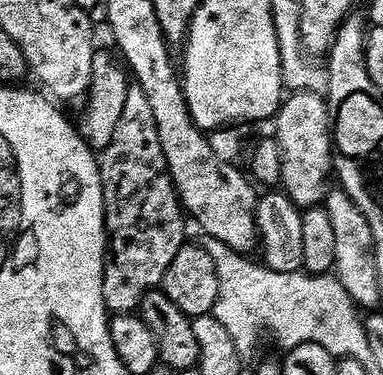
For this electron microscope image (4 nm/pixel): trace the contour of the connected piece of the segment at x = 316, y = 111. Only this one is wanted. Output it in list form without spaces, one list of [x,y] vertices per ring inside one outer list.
[[[295,91],[284,96],[278,113],[273,118],[274,140],[279,142],[282,192],[294,205],[315,207],[327,196],[333,177],[333,126],[327,111],[327,102],[318,93]]]

